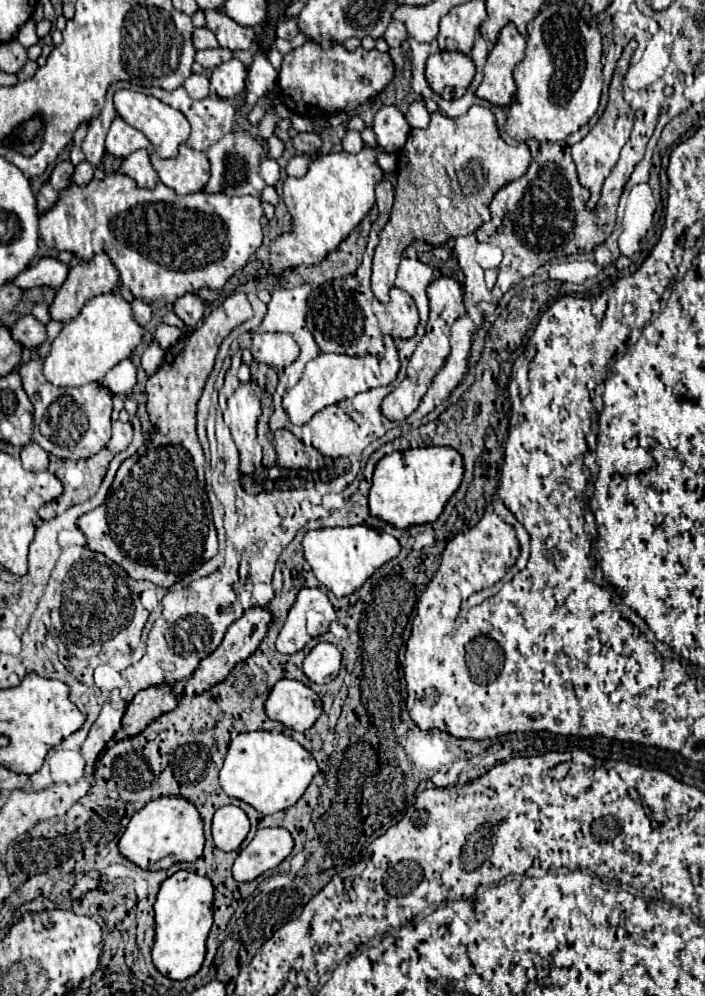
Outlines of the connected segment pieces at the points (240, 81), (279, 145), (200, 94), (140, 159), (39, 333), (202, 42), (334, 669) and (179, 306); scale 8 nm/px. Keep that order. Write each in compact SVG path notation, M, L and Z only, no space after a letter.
M233 58L229 62L219 64L213 70L213 74L211 74L211 88L221 98L235 98L237 94L243 92L245 78L247 78L245 66L237 58Z
M272 135L266 141L266 148L267 156L269 156L269 158L277 160L284 151L284 144L276 135Z
M191 74L185 82L183 82L185 90L189 92L189 96L193 98L205 98L209 94L209 78L205 74Z
M135 150L121 162L121 172L133 178L141 188L153 188L159 182L155 168L151 166L147 150Z
M27 314L15 322L15 326L11 328L11 336L23 348L31 348L31 350L37 348L41 342L45 342L45 338L47 338L45 326L39 320L35 320L35 316L31 316L31 314Z
M195 28L195 32L193 32L193 46L195 46L197 50L219 48L217 38L213 36L213 32L209 32L209 28Z
M319 642L305 658L303 672L315 684L329 684L341 670L341 652L329 642Z
M185 294L173 304L173 310L185 322L185 326L195 328L203 320L205 304L201 302L201 298L197 294Z

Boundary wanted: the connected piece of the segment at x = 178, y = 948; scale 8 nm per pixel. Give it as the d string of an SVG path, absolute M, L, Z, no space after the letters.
M179 870L169 876L157 894L155 902L155 946L153 964L155 968L173 978L185 980L193 976L205 960L205 942L213 926L213 884L207 876Z

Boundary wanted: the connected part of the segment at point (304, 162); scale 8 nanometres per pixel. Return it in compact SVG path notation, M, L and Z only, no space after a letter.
M293 156L287 164L287 174L289 176L295 176L295 178L301 178L307 174L307 168L309 168L309 156Z

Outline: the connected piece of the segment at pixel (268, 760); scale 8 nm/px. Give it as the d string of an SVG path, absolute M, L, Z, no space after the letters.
M259 730L259 732L239 734L237 738L231 740L229 752L227 752L225 762L223 762L223 768L219 772L219 784L229 796L251 804L257 812L275 814L279 810L285 810L285 808L293 806L305 794L305 790L307 790L309 782L313 780L313 776L317 774L317 770L319 768L317 768L315 758L299 742L295 742L293 738L289 738L289 736L281 734L281 732Z

